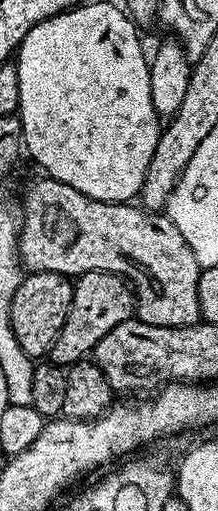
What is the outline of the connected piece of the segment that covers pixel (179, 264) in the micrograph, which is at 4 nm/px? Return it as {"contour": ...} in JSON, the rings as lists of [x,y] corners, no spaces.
{"contour":[[[41,175],[38,181],[33,181],[25,189],[25,198],[19,201],[19,232],[17,234],[17,255],[21,258],[22,266],[28,272],[38,273],[39,271],[55,271],[63,273],[66,277],[73,279],[87,271],[107,271],[119,275],[123,280],[128,281],[133,287],[135,298],[135,317],[143,323],[151,323],[159,327],[179,327],[180,325],[195,325],[202,320],[201,308],[199,307],[199,275],[202,267],[195,259],[195,251],[187,247],[187,239],[179,235],[179,227],[168,215],[161,211],[150,211],[137,203],[118,203],[116,201],[100,201],[83,195],[83,191],[75,191],[75,187],[67,187],[67,183],[56,181],[48,175]]]}

